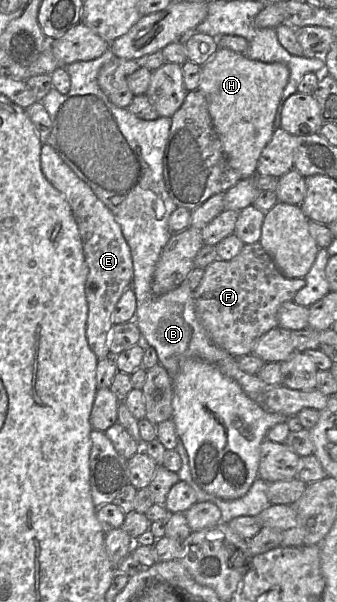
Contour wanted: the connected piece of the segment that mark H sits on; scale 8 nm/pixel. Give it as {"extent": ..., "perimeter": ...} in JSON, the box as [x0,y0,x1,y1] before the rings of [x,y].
{"extent":[197,47,289,179],"perimeter":[[[222,47],[201,65],[197,90],[207,100],[226,159],[241,179],[256,174],[261,152],[273,135],[276,109],[288,78],[289,68],[283,63],[263,63]]]}

